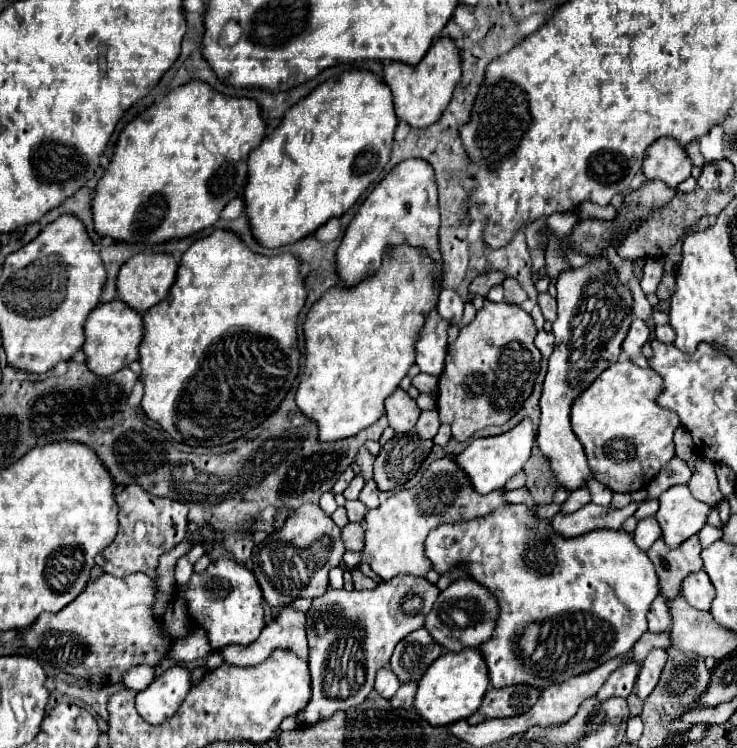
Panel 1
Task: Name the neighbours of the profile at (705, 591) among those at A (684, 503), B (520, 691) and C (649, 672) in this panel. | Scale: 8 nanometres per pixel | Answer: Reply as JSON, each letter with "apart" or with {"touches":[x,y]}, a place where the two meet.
{"A":"apart","B":"apart","C":"apart"}

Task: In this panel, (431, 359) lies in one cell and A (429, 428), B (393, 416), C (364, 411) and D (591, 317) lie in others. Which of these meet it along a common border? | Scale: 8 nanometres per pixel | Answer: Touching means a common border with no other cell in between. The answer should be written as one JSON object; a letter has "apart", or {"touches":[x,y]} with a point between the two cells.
{"A":"apart","B":"apart","C":{"touches":[419,333]},"D":"apart"}

